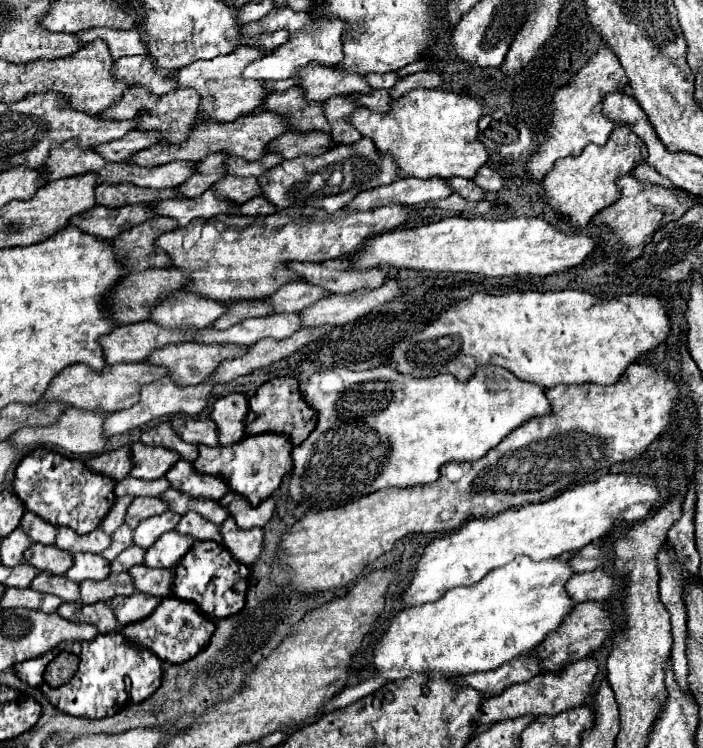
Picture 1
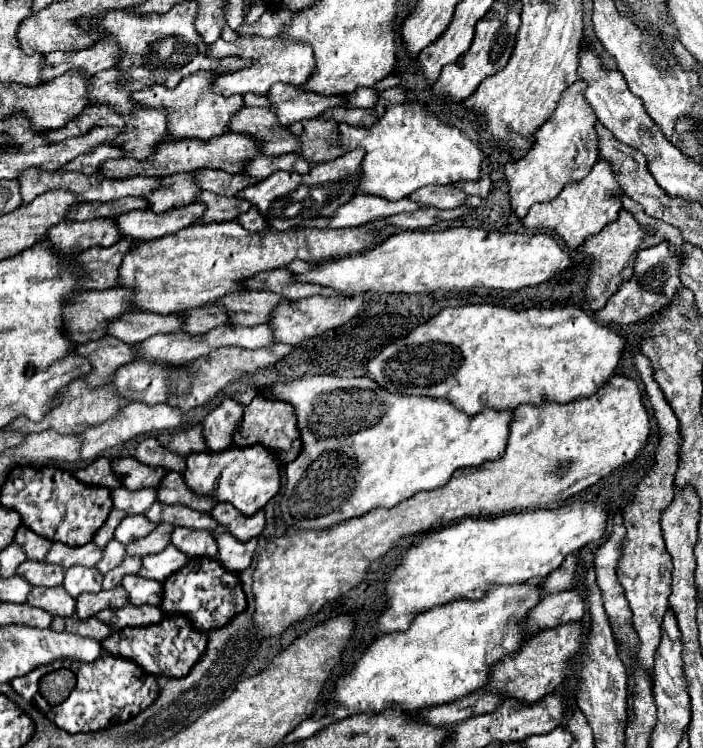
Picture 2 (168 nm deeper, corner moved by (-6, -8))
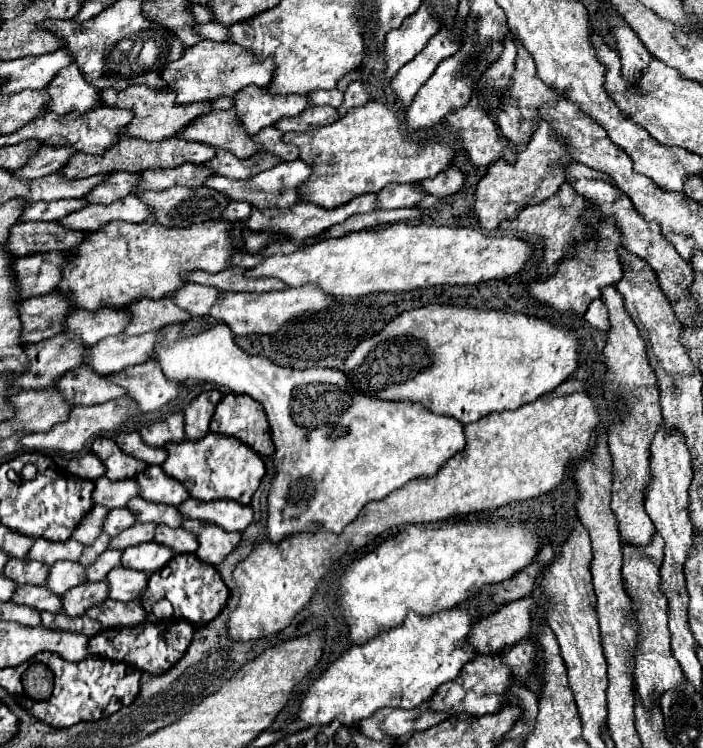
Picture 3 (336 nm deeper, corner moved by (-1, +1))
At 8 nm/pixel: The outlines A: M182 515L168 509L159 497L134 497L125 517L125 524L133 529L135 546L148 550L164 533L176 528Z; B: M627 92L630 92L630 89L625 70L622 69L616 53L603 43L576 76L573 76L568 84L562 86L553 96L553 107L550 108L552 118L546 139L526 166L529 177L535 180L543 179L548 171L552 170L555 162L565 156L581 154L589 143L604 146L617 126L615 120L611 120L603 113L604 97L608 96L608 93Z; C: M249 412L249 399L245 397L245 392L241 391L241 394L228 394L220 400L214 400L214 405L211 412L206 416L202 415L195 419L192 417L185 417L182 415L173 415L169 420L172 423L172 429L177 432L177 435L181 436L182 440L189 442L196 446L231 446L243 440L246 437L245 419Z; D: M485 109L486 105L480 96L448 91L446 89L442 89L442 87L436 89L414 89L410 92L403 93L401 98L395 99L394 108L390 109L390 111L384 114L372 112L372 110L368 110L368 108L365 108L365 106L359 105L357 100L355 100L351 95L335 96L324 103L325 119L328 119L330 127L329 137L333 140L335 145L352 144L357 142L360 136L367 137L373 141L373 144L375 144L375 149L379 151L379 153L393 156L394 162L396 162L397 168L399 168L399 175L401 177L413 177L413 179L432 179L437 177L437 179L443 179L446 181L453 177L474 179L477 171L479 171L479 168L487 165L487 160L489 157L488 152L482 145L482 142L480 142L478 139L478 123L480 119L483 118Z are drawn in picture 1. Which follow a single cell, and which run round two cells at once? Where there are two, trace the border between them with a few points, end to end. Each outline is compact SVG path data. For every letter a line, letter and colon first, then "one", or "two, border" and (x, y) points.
A: two, border (167, 509), (157, 515), (151, 515), (144, 519), (133, 529)
B: one
C: two, border (207, 416), (217, 427), (219, 444)
D: two, border (361, 106), (349, 116), (348, 120), (360, 135)

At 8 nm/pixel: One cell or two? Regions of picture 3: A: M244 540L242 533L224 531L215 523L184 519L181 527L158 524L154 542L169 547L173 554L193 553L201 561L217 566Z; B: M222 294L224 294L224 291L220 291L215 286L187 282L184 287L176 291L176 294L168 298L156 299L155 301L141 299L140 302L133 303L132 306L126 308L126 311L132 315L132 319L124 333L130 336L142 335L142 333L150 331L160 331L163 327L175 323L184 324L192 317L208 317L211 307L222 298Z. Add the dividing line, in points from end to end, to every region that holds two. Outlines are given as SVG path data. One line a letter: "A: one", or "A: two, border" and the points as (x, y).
A: two, border (182, 526), (189, 530), (196, 538), (197, 547), (193, 553)
B: two, border (172, 296), (182, 307), (192, 316)

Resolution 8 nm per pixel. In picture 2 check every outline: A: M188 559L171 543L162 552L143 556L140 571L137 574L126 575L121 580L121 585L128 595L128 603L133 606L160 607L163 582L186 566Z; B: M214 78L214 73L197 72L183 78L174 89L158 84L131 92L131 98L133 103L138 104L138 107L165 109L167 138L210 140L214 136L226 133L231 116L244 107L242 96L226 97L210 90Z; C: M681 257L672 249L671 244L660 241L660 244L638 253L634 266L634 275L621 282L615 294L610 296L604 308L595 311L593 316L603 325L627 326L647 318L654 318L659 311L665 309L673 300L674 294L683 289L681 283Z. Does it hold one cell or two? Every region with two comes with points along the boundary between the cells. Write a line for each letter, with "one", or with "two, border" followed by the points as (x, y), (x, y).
A: two, border (136, 574), (149, 579), (162, 583)
B: one
C: one

